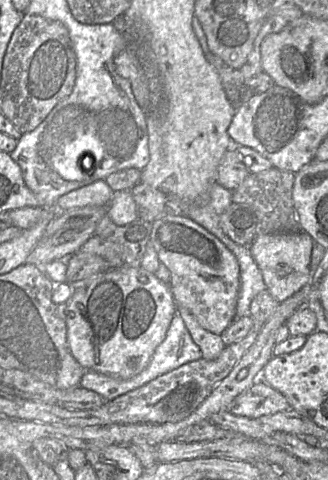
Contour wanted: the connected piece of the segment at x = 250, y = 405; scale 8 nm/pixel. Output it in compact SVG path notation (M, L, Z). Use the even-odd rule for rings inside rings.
M260 378L234 399L229 411L235 415L259 419L289 408L286 397Z

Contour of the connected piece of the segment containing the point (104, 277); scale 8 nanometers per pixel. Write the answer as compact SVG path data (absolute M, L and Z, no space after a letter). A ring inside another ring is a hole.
M124 265L72 284L66 306L68 348L85 371L130 379L149 364L177 312L171 288L142 267Z

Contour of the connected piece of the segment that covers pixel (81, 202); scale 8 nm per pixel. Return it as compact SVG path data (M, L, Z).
M98 180L60 196L56 201L55 209L66 211L85 206L107 206L114 193L106 180Z

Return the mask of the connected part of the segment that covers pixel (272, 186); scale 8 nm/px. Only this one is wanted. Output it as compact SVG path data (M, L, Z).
M272 167L252 173L232 191L233 203L219 216L219 224L224 233L236 244L251 247L261 234L292 233L301 231L295 210L292 189L295 173Z

